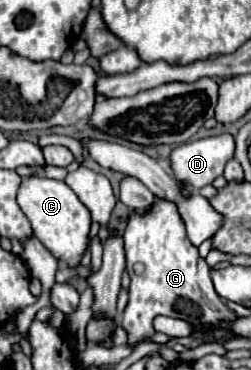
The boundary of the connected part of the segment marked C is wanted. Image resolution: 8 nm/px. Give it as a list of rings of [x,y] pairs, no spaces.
[[[25,177],[17,193],[17,203],[31,221],[33,235],[49,249],[49,253],[57,261],[69,267],[77,267],[89,247],[91,229],[91,213],[79,201],[79,197],[63,181],[47,177]]]

